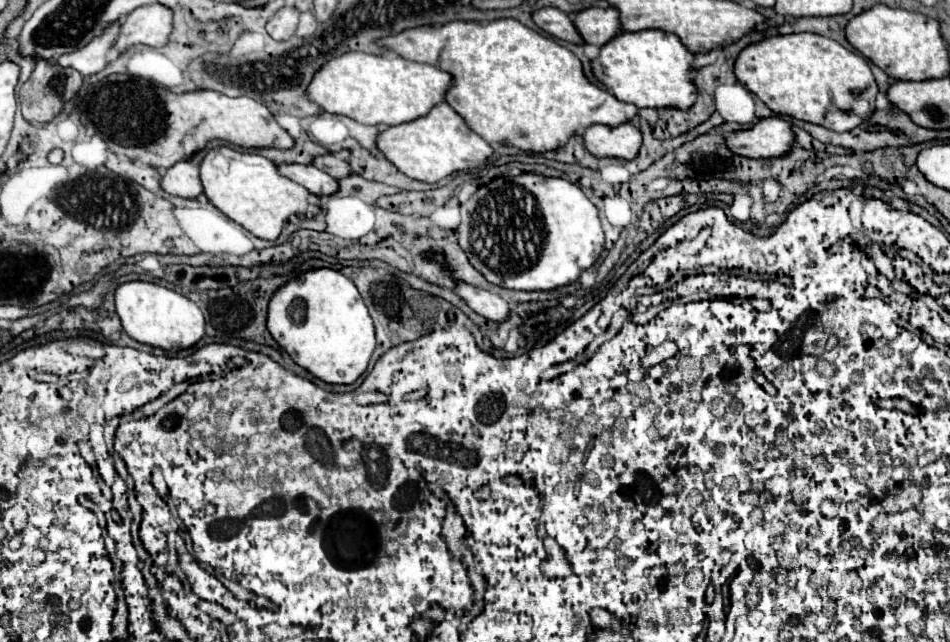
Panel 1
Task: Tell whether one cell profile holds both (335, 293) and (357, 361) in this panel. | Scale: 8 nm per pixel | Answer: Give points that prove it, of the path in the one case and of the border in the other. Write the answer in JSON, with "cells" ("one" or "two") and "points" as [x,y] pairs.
{"cells":"one","points":[[335,327]]}

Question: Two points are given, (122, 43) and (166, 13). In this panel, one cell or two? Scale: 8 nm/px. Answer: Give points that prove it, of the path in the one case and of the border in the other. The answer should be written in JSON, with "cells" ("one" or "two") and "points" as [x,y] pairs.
{"cells":"one","points":[[144,30]]}

